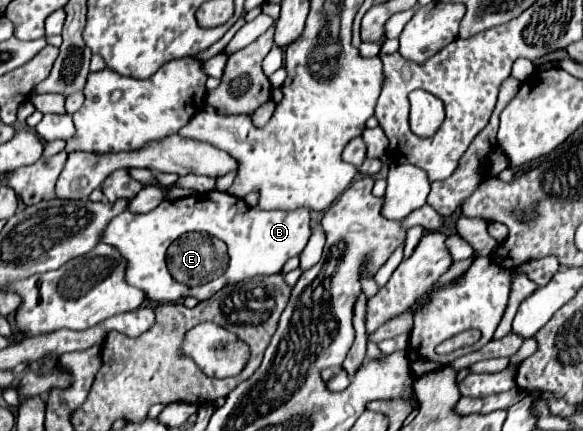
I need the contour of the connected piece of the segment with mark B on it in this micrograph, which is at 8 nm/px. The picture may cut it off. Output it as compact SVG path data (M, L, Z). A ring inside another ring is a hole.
M221 191L195 193L185 199L167 199L153 211L143 215L133 215L129 211L117 215L101 235L101 243L115 247L127 261L125 281L141 291L145 291L149 301L179 301L187 295L207 301L225 285L239 283L255 275L279 273L287 259L299 255L307 245L311 235L309 229L309 209L295 211L263 211L259 207L249 207L243 199ZM185 233L205 233L221 239L227 245L229 263L227 269L217 277L211 277L199 285L181 285L173 279L167 269L167 247Z

